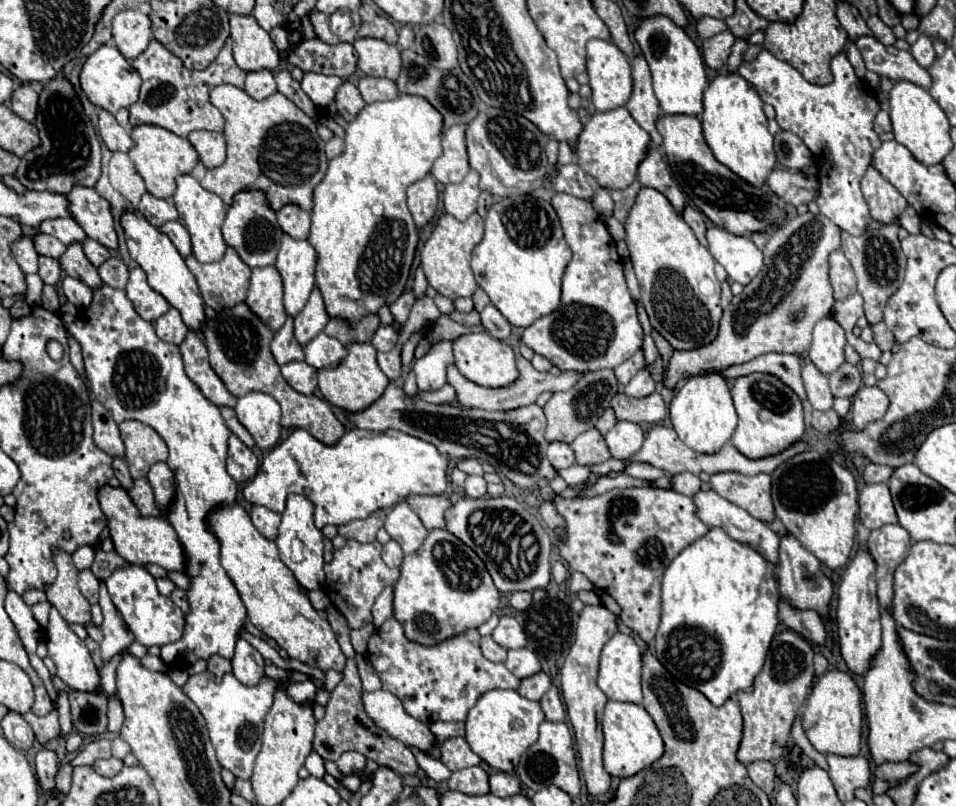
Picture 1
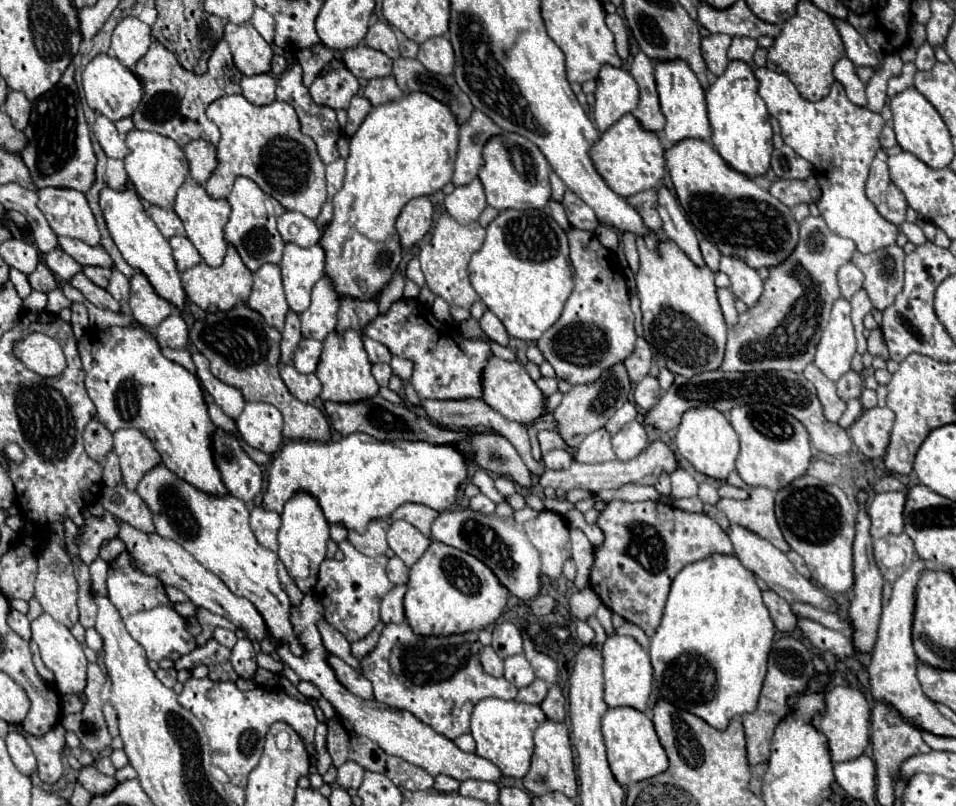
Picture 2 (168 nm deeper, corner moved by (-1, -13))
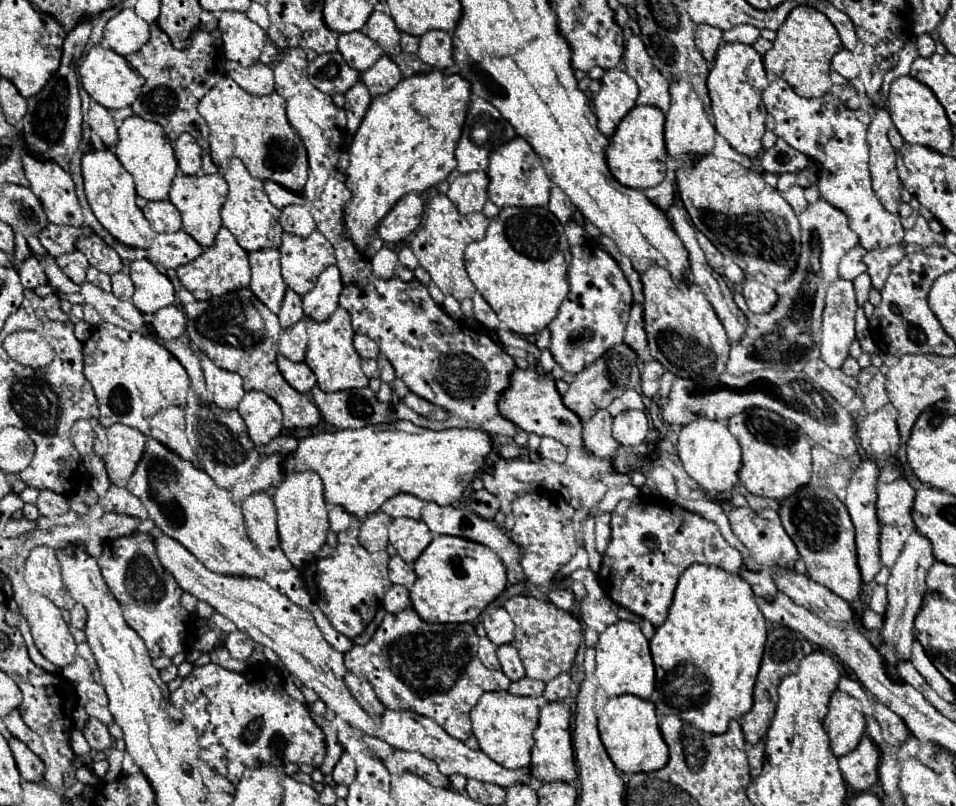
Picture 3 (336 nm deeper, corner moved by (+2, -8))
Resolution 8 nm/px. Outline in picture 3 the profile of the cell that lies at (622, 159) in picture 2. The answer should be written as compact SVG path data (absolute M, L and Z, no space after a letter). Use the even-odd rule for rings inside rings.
M633 106L623 120L617 124L615 132L609 138L609 146L605 150L609 172L617 182L629 188L645 190L651 186L657 186L667 170L667 150L663 140L663 126L665 126L665 114L657 110L655 106Z

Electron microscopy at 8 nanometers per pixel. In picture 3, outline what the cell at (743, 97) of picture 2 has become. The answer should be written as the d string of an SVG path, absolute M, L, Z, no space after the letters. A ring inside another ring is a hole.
M729 42L717 52L715 64L707 76L707 88L711 96L711 120L715 130L729 142L733 150L749 158L757 156L763 146L761 138L765 134L765 106L761 92L769 86L769 76L761 64L761 56L749 44Z

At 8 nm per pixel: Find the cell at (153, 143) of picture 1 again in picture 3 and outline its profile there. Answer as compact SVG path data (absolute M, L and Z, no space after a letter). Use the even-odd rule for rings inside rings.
M129 116L119 124L119 142L115 146L115 154L121 160L121 164L125 166L125 170L133 176L135 180L135 188L137 194L145 200L165 200L173 178L179 170L179 162L175 156L175 148L173 142L167 138L167 134L163 132L163 128L153 122L153 120L145 120L139 116Z

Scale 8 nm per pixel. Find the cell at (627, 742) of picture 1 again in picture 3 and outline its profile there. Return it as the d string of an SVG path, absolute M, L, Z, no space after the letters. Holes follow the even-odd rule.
M631 694L609 698L599 712L599 734L609 758L613 760L617 770L625 774L651 772L667 764L667 744L661 738L655 708L649 700Z

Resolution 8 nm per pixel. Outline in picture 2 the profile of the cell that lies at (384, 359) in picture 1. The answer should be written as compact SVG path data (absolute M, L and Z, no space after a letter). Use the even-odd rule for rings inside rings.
M376 363L376 365L372 367L372 373L374 373L374 377L376 377L376 381L378 381L380 387L388 387L388 381L390 381L390 377L392 377L390 365L386 365L386 363Z

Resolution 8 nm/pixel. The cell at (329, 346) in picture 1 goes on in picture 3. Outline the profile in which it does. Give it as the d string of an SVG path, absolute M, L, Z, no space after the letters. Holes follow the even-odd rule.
M303 318L301 322L297 322L291 328L281 332L279 352L293 362L305 360L305 354L307 354L307 318Z

